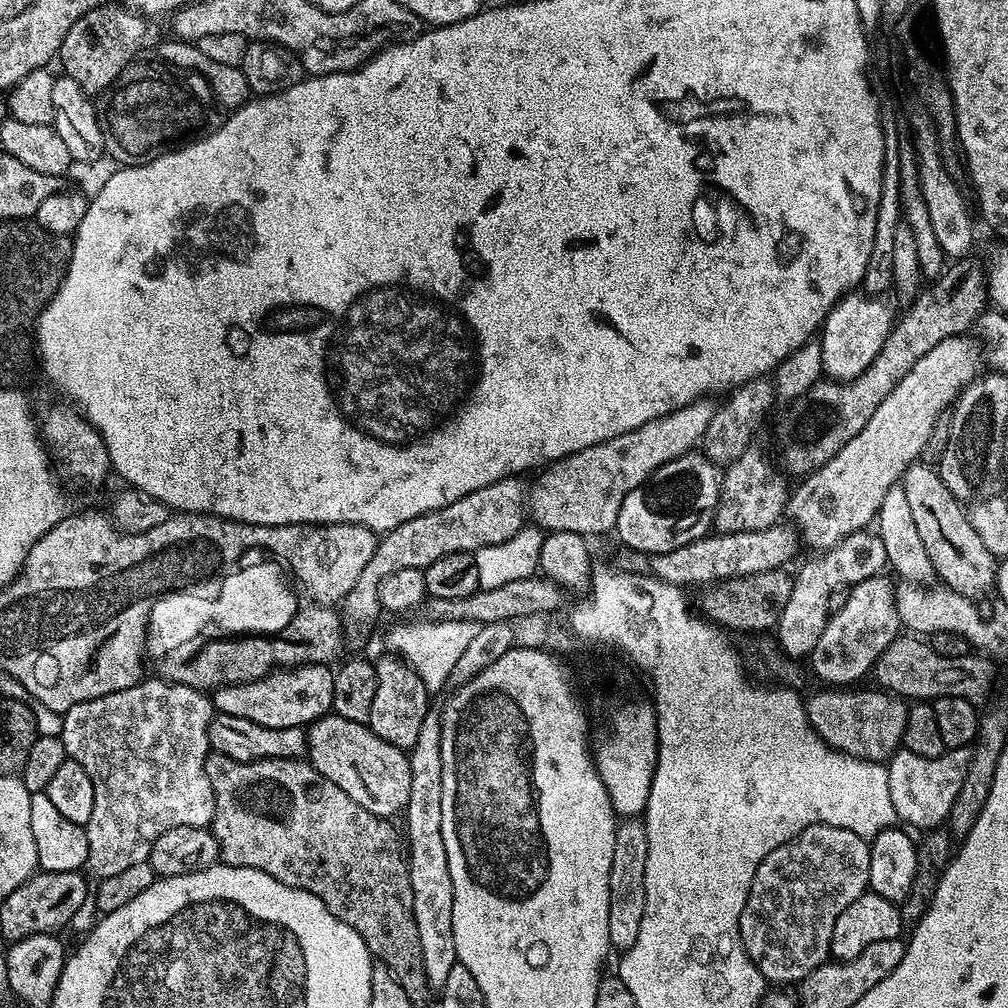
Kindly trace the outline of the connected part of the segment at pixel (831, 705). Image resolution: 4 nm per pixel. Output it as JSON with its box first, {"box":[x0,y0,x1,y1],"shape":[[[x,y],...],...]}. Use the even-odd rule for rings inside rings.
{"box":[807,690,909,762],"shape":[[[820,690],[807,697],[808,722],[836,752],[845,752],[859,760],[884,762],[901,747],[909,705],[901,697],[884,690]]]}

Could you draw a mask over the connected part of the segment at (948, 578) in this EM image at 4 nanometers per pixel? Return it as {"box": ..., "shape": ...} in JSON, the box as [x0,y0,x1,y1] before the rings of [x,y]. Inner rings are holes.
{"box":[902,462,997,598],"shape":[[[915,462],[905,470],[902,487],[906,490],[906,499],[918,526],[918,535],[922,537],[922,546],[930,554],[933,573],[940,576],[939,583],[945,588],[953,588],[958,594],[980,598],[983,592],[991,593],[996,579],[997,557],[986,550],[982,538],[970,526],[965,505],[942,482],[939,471],[923,462]]]}

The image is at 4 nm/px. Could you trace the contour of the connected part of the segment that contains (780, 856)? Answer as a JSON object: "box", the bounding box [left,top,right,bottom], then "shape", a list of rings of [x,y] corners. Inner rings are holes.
{"box":[740,826,869,986],"shape":[[[806,826],[806,830],[799,832],[793,840],[766,854],[754,874],[754,882],[750,886],[740,919],[740,937],[746,946],[746,954],[750,954],[754,966],[764,975],[765,981],[772,983],[773,980],[776,986],[796,986],[815,968],[825,964],[832,950],[834,922],[838,922],[838,914],[842,914],[842,910],[846,910],[854,898],[869,891],[869,878],[869,841],[838,826]]]}

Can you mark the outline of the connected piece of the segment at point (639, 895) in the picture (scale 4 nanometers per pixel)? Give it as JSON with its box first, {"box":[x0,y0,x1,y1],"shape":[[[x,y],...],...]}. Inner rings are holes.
{"box":[610,818,646,954],"shape":[[[624,818],[617,823],[614,838],[614,859],[610,862],[610,945],[623,954],[631,950],[642,927],[642,914],[646,906],[646,830],[640,818]]]}

